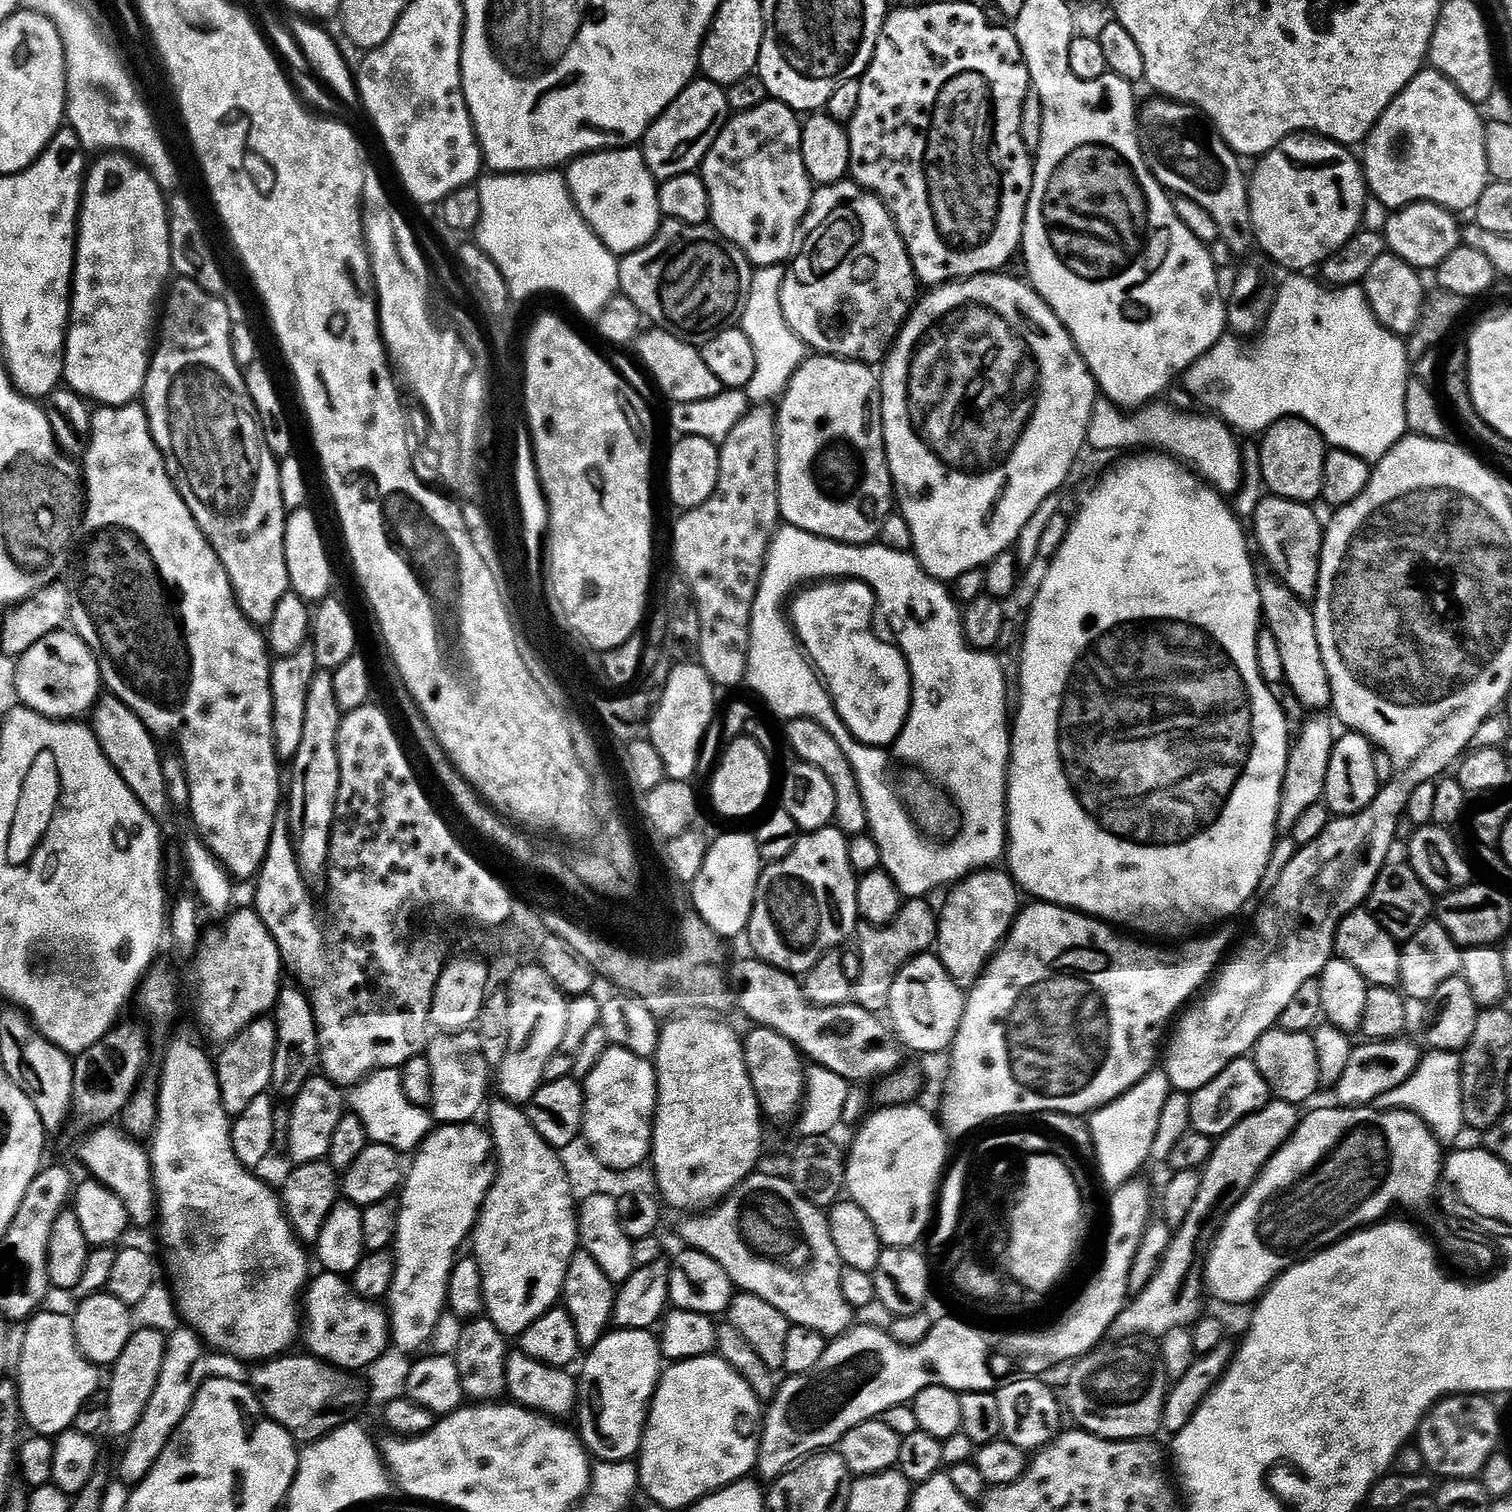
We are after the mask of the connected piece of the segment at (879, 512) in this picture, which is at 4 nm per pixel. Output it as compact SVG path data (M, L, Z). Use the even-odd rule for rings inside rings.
M812 354L800 363L800 369L795 372L792 379L788 382L788 387L784 389L782 393L782 399L779 401L780 408L778 407L778 419L776 421L776 459L778 461L776 466L776 477L778 478L779 493L780 493L780 514L785 525L793 528L801 528L806 530L810 534L815 536L821 536L822 538L830 538L831 540L837 540L843 544L870 544L879 541L880 531L882 530L884 519L894 512L894 485L892 482L892 475L888 469L888 459L886 458L886 450L884 449L884 423L880 420L877 409L874 405L877 403L880 394L880 378L877 369L870 364L862 364L858 360L843 360L841 356L826 356L823 354Z

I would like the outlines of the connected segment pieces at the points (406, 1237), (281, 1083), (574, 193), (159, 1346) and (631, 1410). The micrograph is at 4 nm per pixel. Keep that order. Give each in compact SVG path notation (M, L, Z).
M469 1122L437 1127L419 1145L420 1153L417 1154L416 1161L410 1164L410 1171L398 1196L400 1217L394 1241L396 1272L392 1276L392 1289L386 1297L386 1311L390 1317L391 1343L395 1347L397 1344L404 1352L416 1352L431 1342L432 1335L448 1308L448 1283L458 1259L456 1251L463 1246L467 1236L469 1239L473 1235L484 1199L488 1197L488 1191L496 1181L498 1168L494 1163L492 1137L483 1127L480 1129L476 1126Z
M285 987L277 997L274 1009L277 1031L271 1089L278 1098L280 1096L286 1100L295 1099L305 1082L315 1073L320 1052L320 1035L317 1033L312 1003L303 989L296 988Z
M639 147L609 148L578 156L567 165L566 191L592 227L594 234L610 249L613 256L623 258L645 248L656 237L662 223L658 181L646 166Z
M135 1329L126 1342L126 1350L111 1365L112 1381L108 1384L108 1404L106 1403L106 1432L117 1436L121 1442L127 1441L158 1386L159 1375L162 1374L163 1360L167 1354L165 1333L158 1329Z
M643 1328L612 1330L583 1357L584 1369L578 1372L578 1435L597 1461L628 1462L640 1451L640 1443L644 1440L644 1425L648 1422L648 1409L652 1406L652 1396L660 1385L662 1375L660 1341L652 1335L651 1331Z

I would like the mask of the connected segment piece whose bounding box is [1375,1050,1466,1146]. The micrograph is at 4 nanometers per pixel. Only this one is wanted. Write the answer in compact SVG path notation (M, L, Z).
M1429 1051L1421 1059L1414 1074L1410 1074L1410 1078L1402 1082L1402 1086L1376 1098L1375 1107L1381 1112L1412 1112L1415 1116L1422 1117L1441 1145L1448 1146L1466 1128L1460 1085L1460 1061L1461 1057L1454 1052Z

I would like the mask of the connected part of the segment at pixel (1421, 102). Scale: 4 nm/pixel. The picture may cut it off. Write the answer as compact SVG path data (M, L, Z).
M1422 70L1405 88L1390 102L1390 106L1378 118L1368 134L1367 140L1363 141L1364 156L1362 155L1362 167L1364 170L1364 182L1368 185L1369 193L1376 196L1388 207L1388 210L1399 210L1407 208L1409 204L1437 204L1451 210L1453 213L1461 214L1467 210L1475 209L1478 198L1488 189L1490 177L1488 174L1488 159L1486 158L1486 138L1484 137L1485 121L1480 121L1477 105L1472 104L1465 96L1454 87L1441 72L1435 70Z

